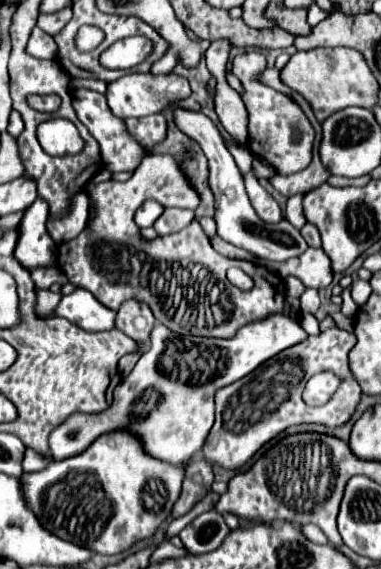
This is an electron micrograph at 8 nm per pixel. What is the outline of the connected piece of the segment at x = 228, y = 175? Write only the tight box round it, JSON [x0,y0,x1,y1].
[173,108,309,262]

